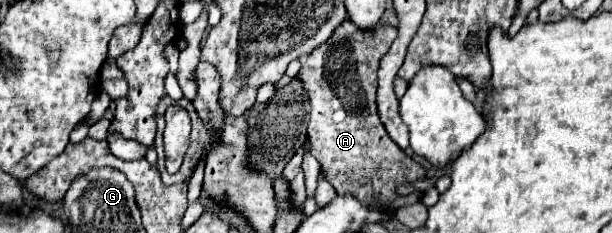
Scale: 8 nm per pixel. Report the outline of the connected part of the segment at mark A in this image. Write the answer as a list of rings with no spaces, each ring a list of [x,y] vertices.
[[[346,20],[322,46],[304,58],[298,74],[312,106],[308,122],[310,154],[320,162],[324,180],[328,180],[338,194],[354,194],[366,208],[390,216],[394,216],[390,202],[400,198],[396,188],[426,178],[426,170],[394,144],[378,118],[376,72],[394,38],[394,26],[382,24],[374,34],[366,34]]]

